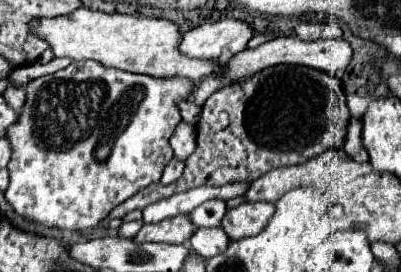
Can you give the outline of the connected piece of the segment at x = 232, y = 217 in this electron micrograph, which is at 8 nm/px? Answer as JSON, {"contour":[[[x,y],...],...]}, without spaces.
{"contour":[[[241,203],[235,209],[229,209],[223,219],[223,231],[229,233],[229,237],[243,239],[249,235],[257,235],[261,229],[265,229],[269,217],[273,217],[275,203]]]}

